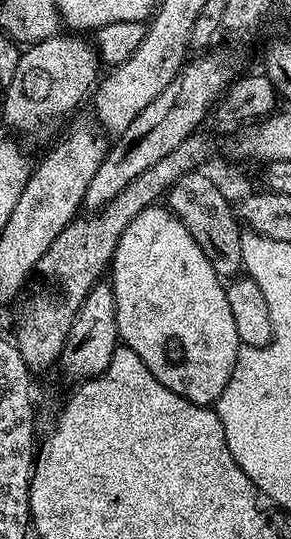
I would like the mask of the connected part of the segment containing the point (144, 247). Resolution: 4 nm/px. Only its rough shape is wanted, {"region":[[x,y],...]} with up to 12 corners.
{"region":[[166,205],[108,264],[118,338],[216,404],[238,334],[223,280]]}

